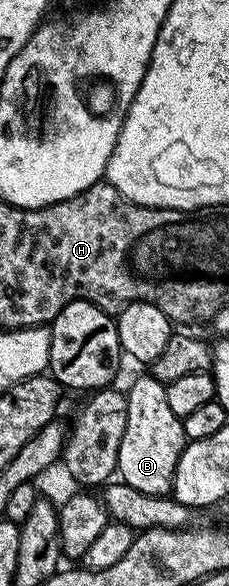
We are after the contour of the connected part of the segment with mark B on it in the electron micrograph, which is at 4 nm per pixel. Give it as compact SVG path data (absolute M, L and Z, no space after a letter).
M145 373L125 391L127 401L127 429L119 445L117 475L120 482L148 495L169 495L173 490L175 469L185 444L185 424L167 402L166 384L151 373Z

